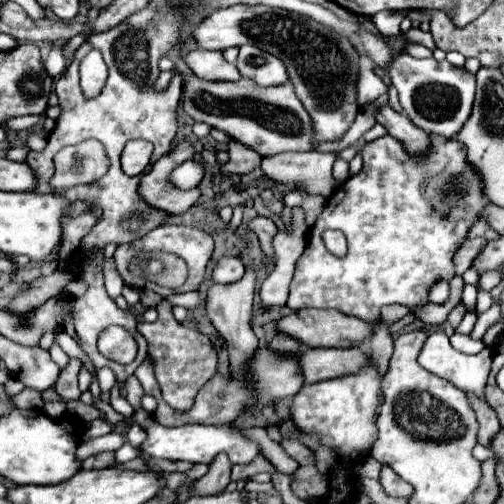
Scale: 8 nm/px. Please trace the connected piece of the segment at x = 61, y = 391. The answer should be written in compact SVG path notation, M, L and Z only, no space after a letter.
M71 358L69 364L67 364L60 373L57 386L55 386L55 390L57 390L59 396L63 396L63 398L67 398L67 400L77 400L77 398L79 398L79 394L81 394L81 390L79 390L79 386L77 386L79 368L81 368L81 360L79 360L79 358Z

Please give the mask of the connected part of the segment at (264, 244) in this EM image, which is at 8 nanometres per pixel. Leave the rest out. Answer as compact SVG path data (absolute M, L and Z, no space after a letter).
M257 216L257 218L253 218L253 220L249 222L249 228L257 234L263 254L273 260L273 258L275 258L275 252L273 252L273 236L277 234L277 226L273 224L273 220Z

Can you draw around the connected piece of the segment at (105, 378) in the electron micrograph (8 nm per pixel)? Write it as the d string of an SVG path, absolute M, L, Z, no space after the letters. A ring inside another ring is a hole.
M109 368L97 370L95 376L97 376L97 380L99 380L99 386L101 386L101 392L103 392L103 394L109 394L111 388L117 384L117 378L115 378L115 374L113 374Z

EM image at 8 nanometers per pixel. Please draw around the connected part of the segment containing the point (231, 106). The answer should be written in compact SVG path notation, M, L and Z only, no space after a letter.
M183 76L181 106L195 122L225 130L231 138L261 156L273 156L285 152L285 148L315 148L311 116L297 98L291 82L263 88L249 78L241 78L241 82L209 82L197 76Z

